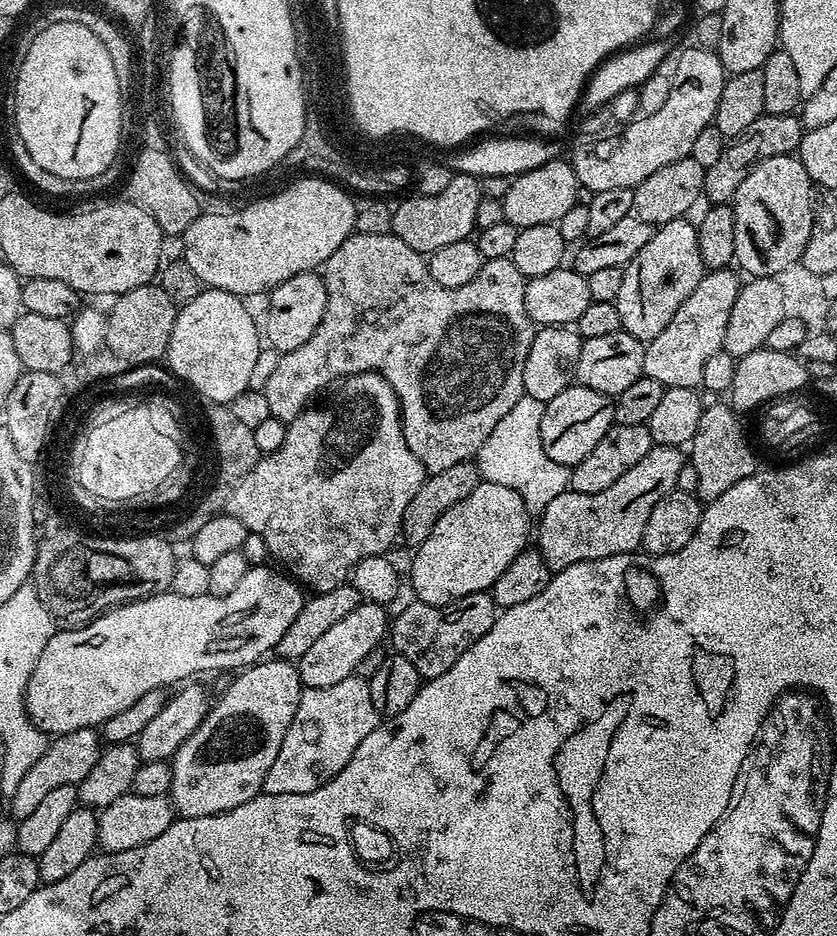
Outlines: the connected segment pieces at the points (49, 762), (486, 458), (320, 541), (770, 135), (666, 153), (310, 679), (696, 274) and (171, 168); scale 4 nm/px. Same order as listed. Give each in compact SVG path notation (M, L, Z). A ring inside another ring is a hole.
M83 728L82 730L59 733L49 743L42 758L38 758L35 766L28 771L22 786L10 797L11 819L17 822L25 820L52 791L58 790L58 786L80 785L82 778L86 778L86 774L90 774L90 770L94 770L94 762L98 762L101 751L102 736L96 728Z
M523 396L510 409L510 414L494 426L494 431L486 442L482 442L475 457L476 469L484 480L498 482L498 486L510 486L522 498L529 517L538 518L558 498L558 494L569 491L570 468L550 459L546 450L542 450L542 414L545 401Z
M359 372L353 376L344 377L339 381L336 390L337 392L325 404L317 403L315 406L309 406L304 409L302 414L298 414L298 418L289 422L286 430L286 442L282 442L282 446L278 446L276 452L261 455L254 470L250 474L246 474L246 478L242 478L234 486L224 508L227 515L238 518L238 522L242 522L242 526L246 526L248 533L253 532L261 536L262 542L266 542L268 547L269 557L273 561L281 560L285 564L283 567L305 589L312 588L308 590L313 593L334 590L334 586L345 583L351 577L355 564L371 556L383 556L389 551L387 548L401 535L402 514L406 514L406 506L410 502L410 498L414 498L414 494L418 494L418 490L424 485L426 479L422 462L418 462L418 458L414 458L414 454L410 454L410 446L406 446L404 441L404 431L400 425L400 403L390 382L386 382L386 378L382 378L376 372Z
M767 114L758 118L750 130L746 130L742 135L735 137L722 150L722 158L714 162L714 166L704 169L704 195L703 199L709 205L728 204L734 198L738 186L742 186L742 178L750 174L752 167L760 160L774 158L775 156L786 156L795 153L800 147L800 137L804 135L806 129L800 122L799 115L793 114Z
M689 46L684 53L681 51L676 58L674 86L669 88L662 110L625 123L621 136L612 134L593 144L575 145L570 163L580 186L594 192L614 190L617 186L634 189L646 182L654 170L691 156L695 140L716 119L725 79L724 67L713 49Z
M361 602L353 612L346 614L346 618L342 618L342 622L326 630L326 634L322 634L322 638L318 638L318 642L314 642L314 646L310 646L298 661L301 685L304 688L325 688L342 682L342 678L357 675L358 662L362 662L370 650L381 647L380 639L383 636L385 639L389 631L390 616L384 612L387 611L383 604Z
M688 218L659 225L653 231L650 242L634 254L634 258L625 264L622 274L622 287L618 289L618 298L614 301L618 310L620 327L634 338L645 342L658 338L662 330L674 318L678 306L690 298L694 286L706 271L702 254L698 254L698 234L696 224Z
M141 147L135 153L134 158L142 158L142 162L134 162L131 165L132 173L127 173L128 180L127 199L133 204L142 206L142 210L146 210L146 214L150 214L154 218L154 222L158 222L158 226L166 234L183 234L190 226L190 222L194 222L196 217L201 215L202 207L196 201L198 192L195 187L186 179L178 165L176 165L173 153L160 148ZM154 188L160 189L158 194Z

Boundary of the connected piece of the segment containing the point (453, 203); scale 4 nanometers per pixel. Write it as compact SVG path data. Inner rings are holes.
M453 174L450 178L450 186L438 194L421 196L411 194L392 210L392 235L397 236L410 250L418 250L425 254L431 254L434 250L442 250L442 246L451 246L454 242L462 242L469 239L477 231L476 219L478 218L478 202L480 201L480 181L475 176Z

